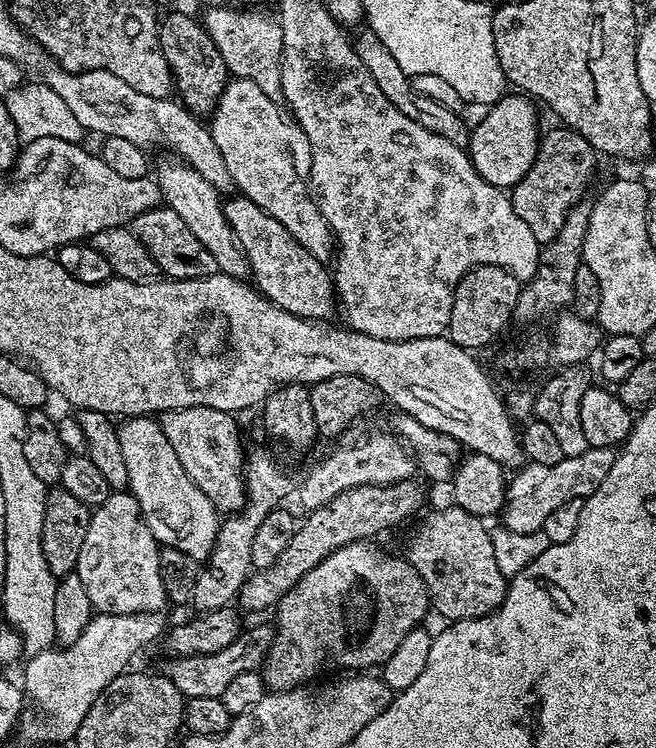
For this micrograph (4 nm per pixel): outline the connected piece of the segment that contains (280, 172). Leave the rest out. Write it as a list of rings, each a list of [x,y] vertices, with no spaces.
[[[232,78],[224,88],[216,111],[211,113],[210,127],[214,142],[218,145],[218,154],[222,154],[226,170],[230,170],[235,191],[250,202],[254,202],[254,206],[262,206],[262,210],[266,210],[270,218],[278,218],[278,222],[282,222],[282,226],[286,226],[286,230],[290,230],[290,234],[294,234],[294,238],[298,238],[298,242],[302,242],[302,246],[310,250],[314,258],[325,262],[331,261],[334,256],[332,231],[320,212],[319,203],[304,193],[304,180],[306,184],[312,175],[310,142],[291,115],[277,101],[272,100],[262,90],[258,90],[254,82]]]

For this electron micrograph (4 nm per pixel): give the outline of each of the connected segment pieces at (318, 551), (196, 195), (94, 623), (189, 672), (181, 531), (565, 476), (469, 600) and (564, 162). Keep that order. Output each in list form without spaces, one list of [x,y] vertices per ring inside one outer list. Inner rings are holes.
[[[411,479],[397,484],[354,486],[354,490],[346,490],[330,498],[330,502],[311,509],[307,513],[308,517],[297,527],[294,538],[290,538],[290,543],[282,552],[282,558],[278,558],[274,566],[253,571],[248,577],[238,597],[239,607],[249,608],[252,612],[275,609],[280,599],[334,550],[347,544],[371,541],[376,538],[372,536],[379,532],[410,519],[424,504],[424,492],[416,483],[415,479]]]
[[[171,159],[160,160],[157,164],[155,161],[154,164],[154,179],[164,194],[167,207],[172,208],[174,214],[178,214],[178,218],[182,218],[186,226],[190,226],[194,238],[198,238],[198,242],[202,242],[202,246],[210,250],[219,271],[237,278],[247,277],[249,275],[248,259],[236,240],[230,222],[226,222],[221,193],[214,186],[210,186],[210,182],[206,182],[206,178],[198,174],[198,170],[194,170],[179,159]]]
[[[101,612],[99,614],[93,615],[92,621],[86,626],[86,630],[82,630],[82,634],[78,634],[78,642],[74,642],[73,644],[67,645],[67,647],[50,647],[47,648],[45,652],[39,652],[38,654],[34,654],[33,656],[28,656],[26,662],[28,665],[24,668],[24,680],[22,679],[22,687],[26,693],[27,699],[29,701],[32,700],[36,705],[34,706],[36,712],[41,712],[42,710],[52,710],[52,714],[56,712],[56,716],[60,716],[60,724],[70,724],[74,731],[78,730],[78,726],[83,722],[86,718],[86,714],[90,710],[90,706],[92,703],[96,701],[97,696],[100,695],[100,692],[108,683],[113,680],[116,676],[120,675],[121,672],[125,671],[129,667],[128,659],[131,656],[136,656],[140,651],[143,650],[147,644],[152,644],[161,639],[165,635],[166,632],[166,623],[164,624],[163,615],[154,613],[154,612],[143,612],[142,614],[114,614],[113,612]]]
[[[271,623],[260,624],[253,636],[241,634],[234,643],[218,650],[214,654],[198,654],[196,656],[181,656],[169,659],[166,674],[182,690],[186,698],[221,698],[226,686],[238,678],[243,672],[255,672],[268,657],[268,651],[272,648],[274,628]]]
[[[129,416],[119,425],[122,454],[126,457],[128,488],[136,497],[140,513],[144,515],[150,534],[154,534],[157,544],[182,550],[198,562],[207,561],[208,555],[220,533],[222,523],[216,507],[190,482],[170,438],[162,434],[159,419],[152,416]]]
[[[587,448],[577,456],[566,456],[554,466],[529,463],[521,467],[513,475],[517,476],[508,480],[508,497],[504,500],[502,513],[503,527],[518,534],[543,529],[546,518],[550,518],[558,506],[579,501],[602,486],[602,478],[606,478],[606,474],[610,474],[610,466],[614,466],[616,453],[616,448]]]
[[[449,506],[441,512],[434,513],[433,516],[426,517],[424,528],[418,529],[408,540],[406,559],[414,566],[414,570],[418,570],[434,612],[445,616],[445,621],[473,620],[489,616],[491,612],[496,611],[496,607],[508,594],[509,577],[498,570],[497,559],[494,558],[494,546],[491,542],[492,533],[487,527],[484,529],[484,524],[485,521],[481,517],[471,516],[465,508]]]
[[[555,126],[540,137],[540,148],[536,152],[530,170],[510,190],[514,214],[530,226],[530,231],[541,246],[550,241],[562,230],[568,211],[585,199],[584,191],[596,172],[598,153],[572,128]]]

